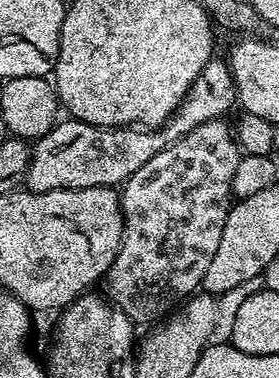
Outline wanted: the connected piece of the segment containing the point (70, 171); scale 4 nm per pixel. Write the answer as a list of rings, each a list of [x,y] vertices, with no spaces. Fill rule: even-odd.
[[[212,58],[196,74],[196,82],[171,114],[170,119],[157,130],[141,126],[128,128],[101,128],[83,120],[62,118],[54,129],[33,141],[30,150],[30,165],[26,171],[25,187],[31,192],[64,190],[65,188],[109,188],[121,186],[140,166],[145,166],[160,150],[172,142],[184,138],[196,126],[221,119],[230,107],[235,107],[238,91],[232,78],[232,70],[225,59]]]

